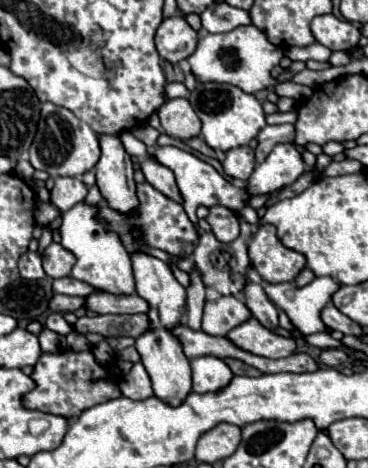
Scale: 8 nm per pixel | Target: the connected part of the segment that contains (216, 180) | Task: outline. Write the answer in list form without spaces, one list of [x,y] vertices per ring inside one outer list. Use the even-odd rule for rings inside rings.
[[[164,146],[164,148],[158,148],[154,152],[156,160],[160,160],[160,164],[168,166],[174,176],[176,176],[176,184],[180,188],[180,194],[182,194],[182,200],[184,200],[184,210],[186,214],[190,216],[191,222],[194,224],[196,231],[199,230],[198,218],[196,216],[196,208],[198,206],[206,206],[206,208],[212,208],[212,206],[226,206],[230,208],[232,212],[240,212],[244,206],[248,206],[248,200],[250,200],[250,194],[246,188],[238,188],[234,184],[230,184],[222,174],[216,172],[216,168],[212,168],[208,162],[200,160],[198,156],[186,152],[186,150],[180,150],[180,148],[174,148],[174,146]]]

